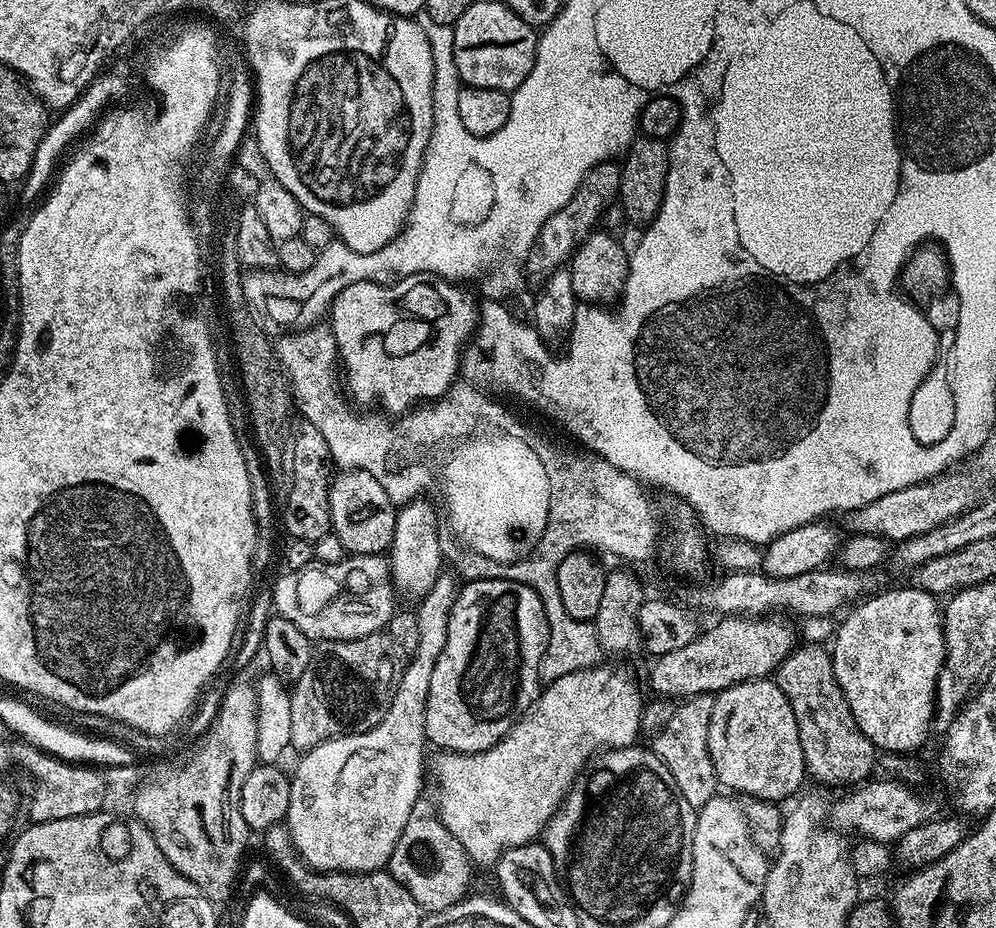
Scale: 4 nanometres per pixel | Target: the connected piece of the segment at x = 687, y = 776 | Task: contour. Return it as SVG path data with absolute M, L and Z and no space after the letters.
M715 695L689 696L672 708L673 717L660 732L653 735L650 747L661 762L670 770L674 782L678 782L678 790L682 790L682 798L690 802L690 806L700 809L718 795L718 781L714 762L710 758L710 714L714 714Z

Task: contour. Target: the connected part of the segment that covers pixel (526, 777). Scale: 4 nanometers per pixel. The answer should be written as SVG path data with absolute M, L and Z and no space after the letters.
M604 667L562 674L562 678L541 691L531 709L494 746L481 752L444 750L439 753L436 784L440 787L440 820L446 830L458 838L473 865L495 865L500 853L507 848L533 843L548 827L548 820L560 809L568 791L593 757L609 748L630 748L637 743L636 735L640 736L642 732L640 692L626 673Z

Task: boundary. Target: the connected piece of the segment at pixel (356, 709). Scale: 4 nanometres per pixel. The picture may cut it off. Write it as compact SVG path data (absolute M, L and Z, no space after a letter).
M384 630L357 640L326 640L317 643L310 666L306 666L302 678L295 680L291 689L291 747L300 748L299 751L305 753L314 746L331 740L333 736L342 736L350 732L362 734L381 724L392 708L405 663L400 649Z

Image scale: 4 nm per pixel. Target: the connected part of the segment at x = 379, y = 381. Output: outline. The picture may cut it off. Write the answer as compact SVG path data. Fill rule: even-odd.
M423 272L391 284L358 282L336 295L330 309L330 327L346 373L346 390L353 401L381 404L385 413L403 414L421 402L435 402L448 395L449 388L457 383L465 345L472 339L480 319L478 300L460 288L463 287L455 280Z

